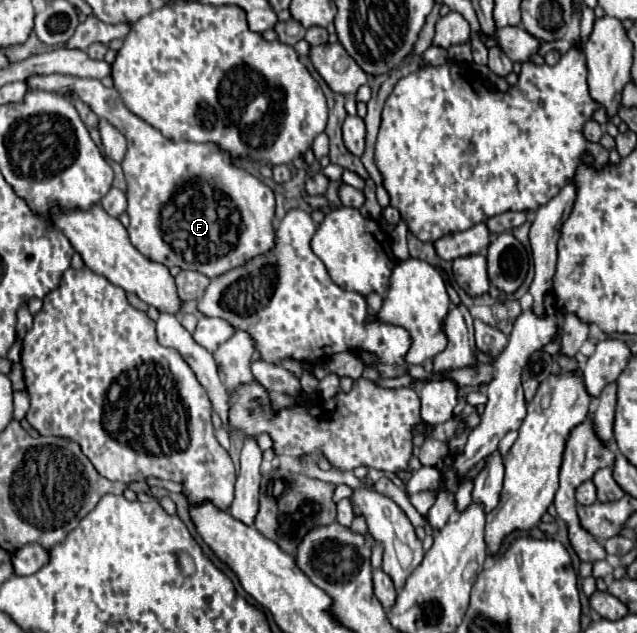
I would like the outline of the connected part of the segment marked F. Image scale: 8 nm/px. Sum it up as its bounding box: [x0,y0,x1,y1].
[26,75,276,279]

